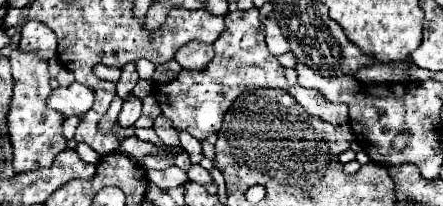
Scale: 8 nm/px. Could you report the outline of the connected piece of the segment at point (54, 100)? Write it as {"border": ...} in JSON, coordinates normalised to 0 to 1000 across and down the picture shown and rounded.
{"border":[[[167,393],[163,413],[122,432],[108,471],[108,519],[135,539],[144,568],[158,568],[190,558],[208,519],[208,490],[212,490],[208,432]]]}

